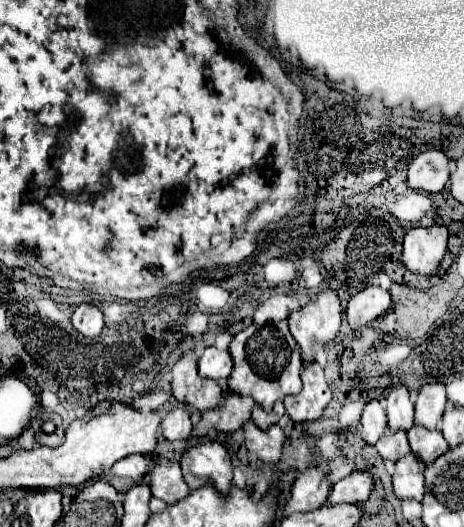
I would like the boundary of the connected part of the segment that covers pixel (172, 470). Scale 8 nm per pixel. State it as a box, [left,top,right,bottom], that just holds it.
[150,459,190,503]

